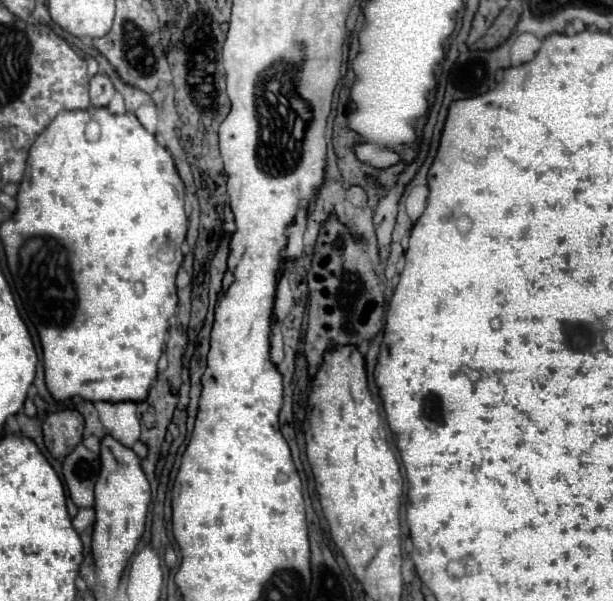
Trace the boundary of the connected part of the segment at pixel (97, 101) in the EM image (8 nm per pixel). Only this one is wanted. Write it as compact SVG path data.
M95 74L89 84L89 94L91 94L91 104L95 108L107 106L115 94L115 86L107 74Z

